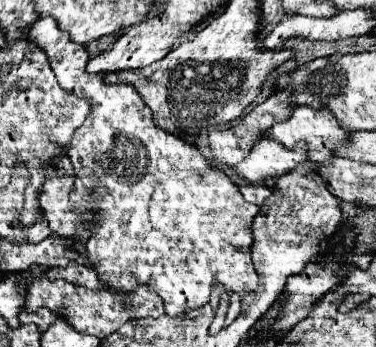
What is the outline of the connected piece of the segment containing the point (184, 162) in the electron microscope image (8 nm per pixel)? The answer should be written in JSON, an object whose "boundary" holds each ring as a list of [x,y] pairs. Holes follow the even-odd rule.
{"boundary":[[[41,16],[33,22],[27,30],[27,40],[45,50],[51,68],[65,90],[91,102],[91,112],[75,130],[67,154],[77,176],[71,200],[79,204],[79,208],[99,208],[99,228],[95,228],[87,242],[89,262],[95,268],[99,282],[113,290],[131,290],[139,284],[149,284],[163,298],[165,310],[171,316],[209,302],[213,282],[221,282],[237,294],[255,290],[259,282],[249,246],[253,242],[253,216],[259,208],[245,202],[239,188],[193,146],[157,128],[151,120],[151,110],[131,84],[107,86],[101,74],[87,74],[85,64],[89,52],[85,46],[71,42],[69,34],[55,24],[53,16]],[[95,188],[103,188],[103,192],[95,196]]]}

